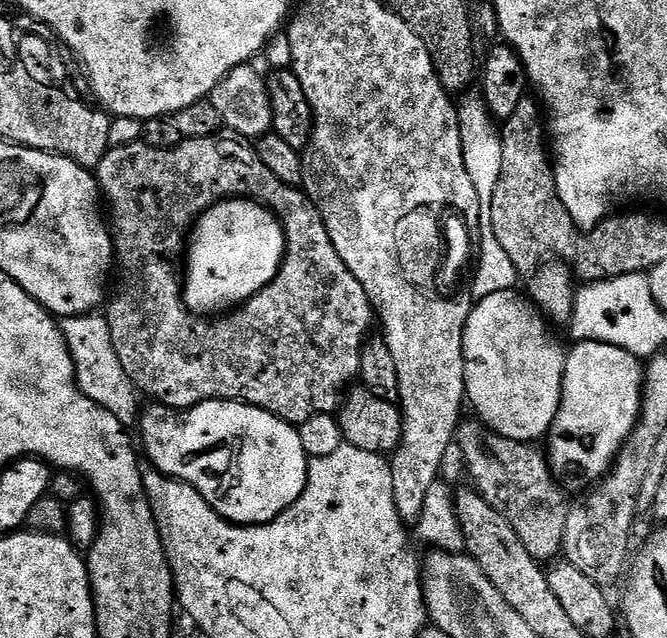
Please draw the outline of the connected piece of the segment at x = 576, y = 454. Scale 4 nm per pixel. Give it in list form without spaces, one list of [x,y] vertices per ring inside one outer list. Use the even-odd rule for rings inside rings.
[[[586,340],[577,343],[575,346],[577,348],[573,352],[569,351],[564,361],[564,389],[560,395],[560,409],[546,437],[546,445],[548,444],[548,448],[546,447],[546,455],[548,458],[548,466],[552,469],[553,477],[559,478],[561,481],[592,480],[591,482],[596,482],[599,481],[600,477],[605,476],[608,469],[611,468],[612,461],[619,454],[620,448],[626,442],[628,435],[634,430],[636,421],[640,419],[640,398],[644,386],[644,368],[637,357],[631,356],[626,350],[622,350],[613,344],[603,344],[597,340]]]

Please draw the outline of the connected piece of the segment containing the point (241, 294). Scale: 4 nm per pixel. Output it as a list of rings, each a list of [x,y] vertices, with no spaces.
[[[229,198],[208,208],[195,221],[186,244],[186,271],[182,276],[182,295],[189,312],[201,318],[235,310],[258,294],[278,274],[284,261],[284,227],[273,209],[257,204],[255,200]]]

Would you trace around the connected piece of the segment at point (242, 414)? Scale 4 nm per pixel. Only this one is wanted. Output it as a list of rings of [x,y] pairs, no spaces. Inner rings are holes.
[[[207,400],[201,404],[195,404],[193,408],[183,410],[169,410],[165,404],[155,402],[149,403],[149,405],[149,408],[147,405],[143,409],[142,415],[138,420],[140,436],[144,439],[144,452],[148,455],[147,463],[160,471],[164,476],[170,476],[173,480],[178,480],[182,484],[189,484],[191,488],[198,490],[198,494],[202,494],[205,502],[223,520],[228,520],[231,524],[268,524],[274,518],[278,518],[278,514],[285,512],[291,504],[298,502],[298,498],[308,481],[310,457],[302,446],[302,438],[299,431],[293,425],[286,423],[282,418],[278,418],[266,410],[254,407],[253,404],[241,404],[239,400]]]

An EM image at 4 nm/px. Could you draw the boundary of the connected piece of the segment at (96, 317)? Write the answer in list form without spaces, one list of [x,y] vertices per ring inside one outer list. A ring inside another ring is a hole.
[[[100,314],[69,316],[63,321],[62,331],[76,367],[76,385],[91,400],[98,402],[98,406],[110,410],[110,414],[114,414],[114,418],[121,420],[124,425],[135,425],[142,412],[141,397],[114,350],[107,319]]]

